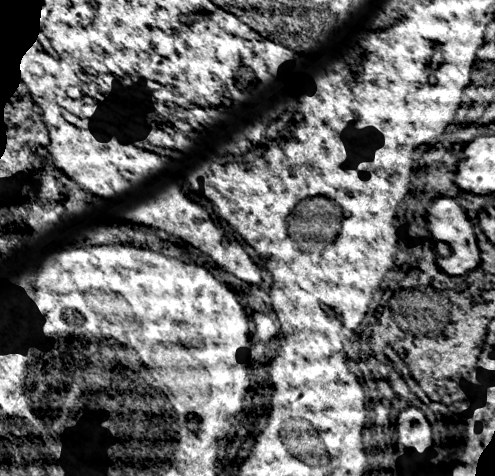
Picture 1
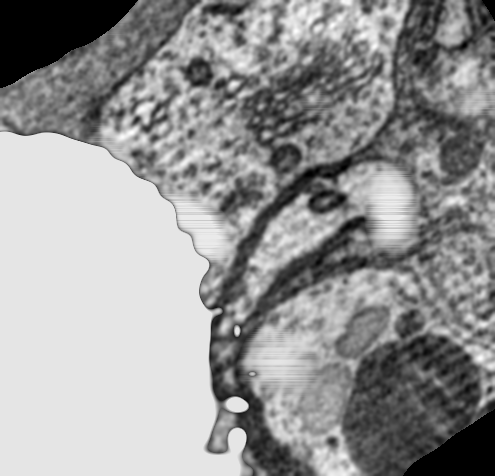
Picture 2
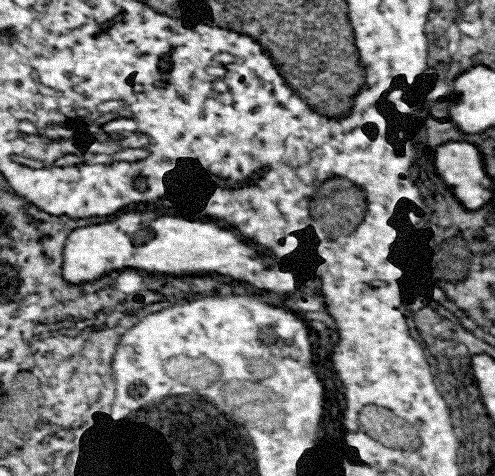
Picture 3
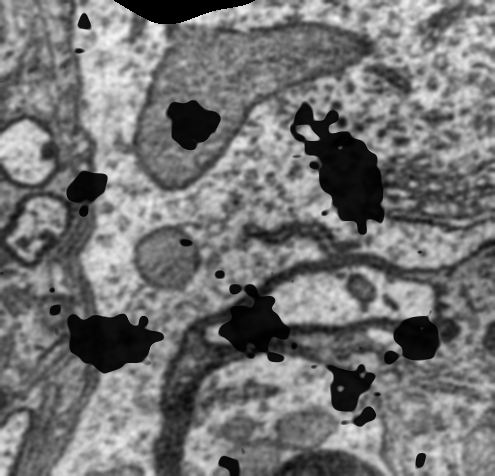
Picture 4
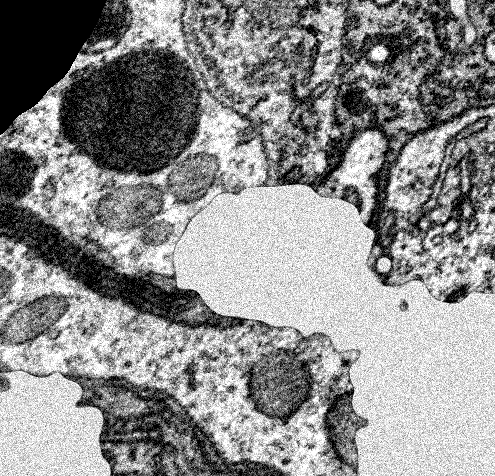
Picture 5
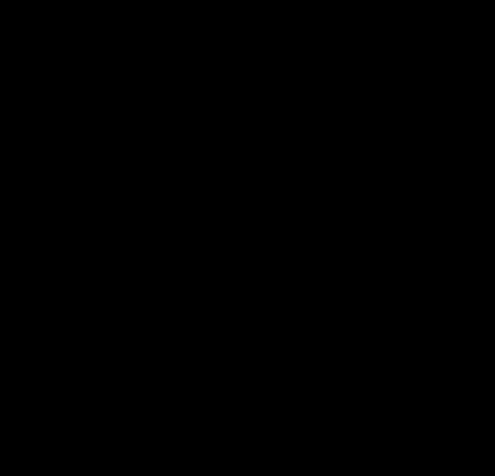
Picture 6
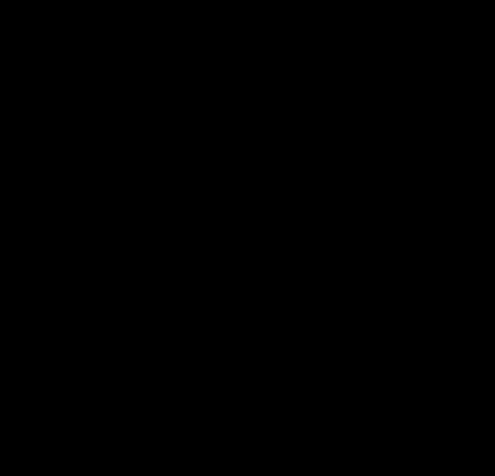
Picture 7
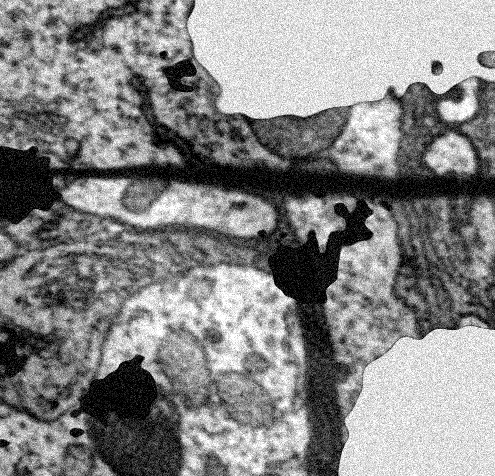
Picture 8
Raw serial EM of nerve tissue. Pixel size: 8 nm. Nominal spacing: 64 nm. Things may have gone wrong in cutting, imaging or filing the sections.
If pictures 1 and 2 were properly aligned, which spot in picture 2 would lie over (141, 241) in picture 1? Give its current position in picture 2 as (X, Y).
(322, 270)

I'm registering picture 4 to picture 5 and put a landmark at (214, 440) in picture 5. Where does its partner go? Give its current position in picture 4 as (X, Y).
(82, 279)

